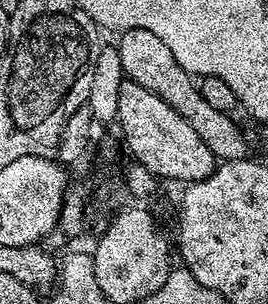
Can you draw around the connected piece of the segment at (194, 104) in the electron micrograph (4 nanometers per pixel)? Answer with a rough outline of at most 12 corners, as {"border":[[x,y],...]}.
{"border":[[150,30],[122,33],[124,77],[177,110],[216,161],[242,160],[235,116],[215,110]]}

